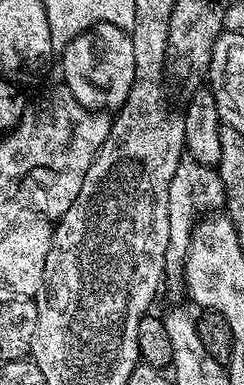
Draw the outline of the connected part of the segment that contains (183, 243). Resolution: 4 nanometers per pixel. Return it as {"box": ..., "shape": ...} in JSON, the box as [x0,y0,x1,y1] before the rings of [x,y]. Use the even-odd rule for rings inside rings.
{"box":[164,157,224,281],"shape":[[[184,157],[169,184],[169,246],[166,248],[164,273],[171,280],[180,281],[183,276],[184,262],[187,260],[188,246],[192,230],[204,216],[224,207],[224,186],[215,168],[205,167],[201,163]]]}

